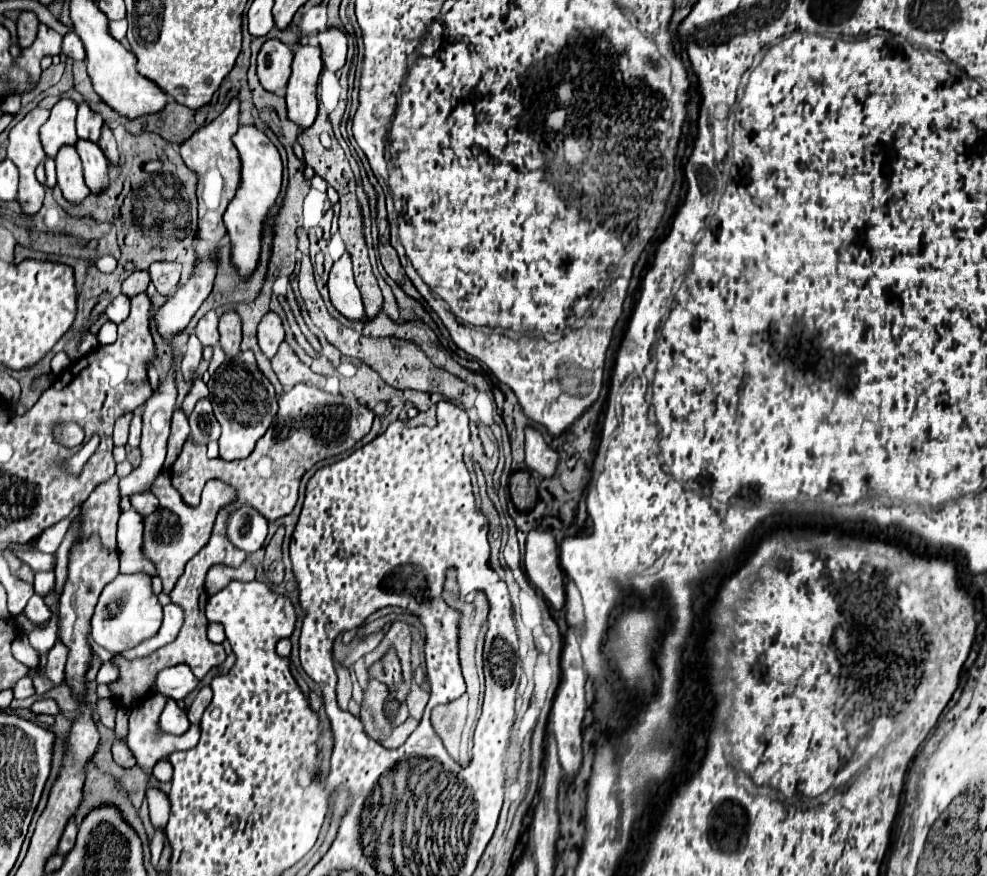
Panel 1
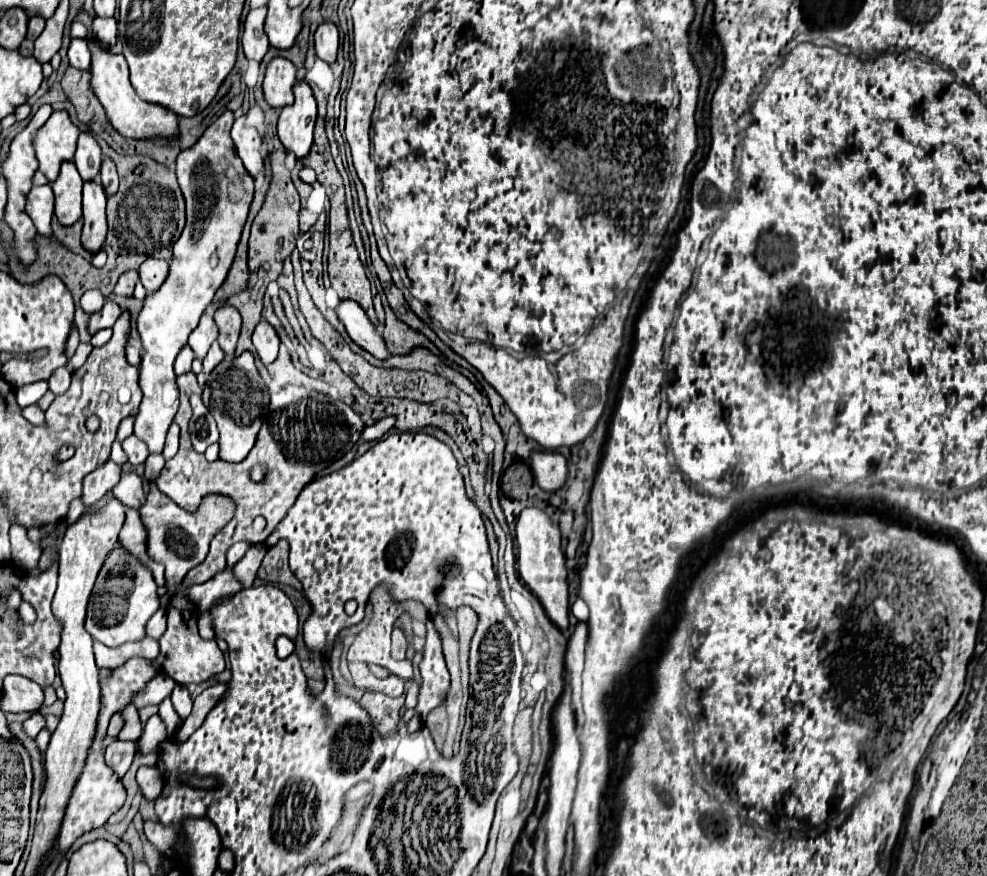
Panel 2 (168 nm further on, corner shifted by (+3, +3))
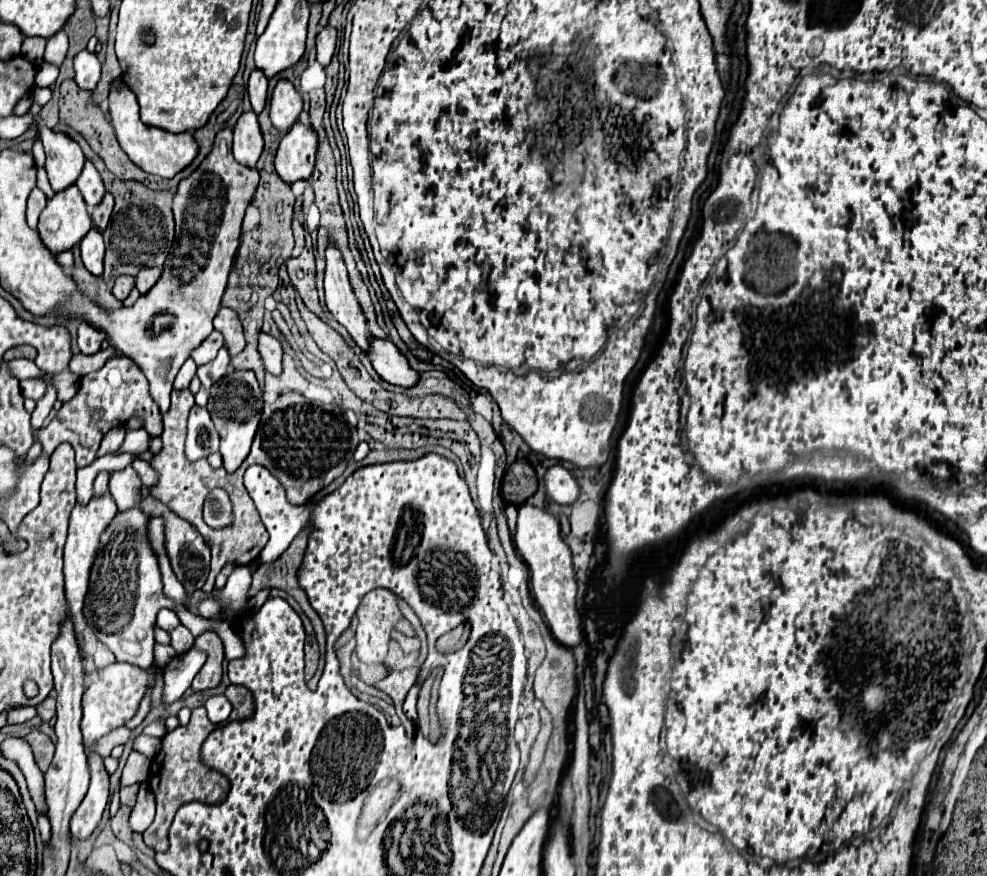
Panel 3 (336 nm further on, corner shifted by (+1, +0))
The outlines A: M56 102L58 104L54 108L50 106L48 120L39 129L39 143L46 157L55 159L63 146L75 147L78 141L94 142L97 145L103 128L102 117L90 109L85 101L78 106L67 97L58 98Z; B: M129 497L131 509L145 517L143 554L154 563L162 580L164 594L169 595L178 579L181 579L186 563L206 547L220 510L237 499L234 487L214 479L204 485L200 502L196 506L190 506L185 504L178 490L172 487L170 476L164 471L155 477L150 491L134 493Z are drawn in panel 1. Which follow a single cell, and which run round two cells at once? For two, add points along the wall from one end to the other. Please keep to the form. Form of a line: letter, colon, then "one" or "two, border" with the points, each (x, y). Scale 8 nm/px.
A: two, border (78, 106), (74, 119), (74, 129), (79, 140)
B: two, border (149, 491), (158, 500), (158, 504), (154, 511), (144, 516)

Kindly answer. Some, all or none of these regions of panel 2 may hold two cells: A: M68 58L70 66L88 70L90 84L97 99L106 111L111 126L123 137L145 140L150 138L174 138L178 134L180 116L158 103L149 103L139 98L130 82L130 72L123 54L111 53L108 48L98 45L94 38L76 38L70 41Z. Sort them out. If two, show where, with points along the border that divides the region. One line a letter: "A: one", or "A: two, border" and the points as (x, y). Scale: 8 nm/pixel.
A: two, border (86, 39), (90, 55), (89, 70)

